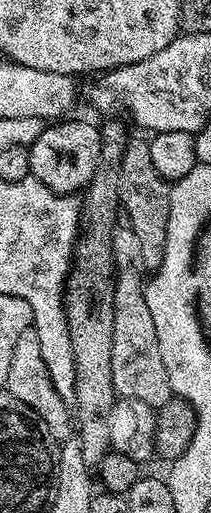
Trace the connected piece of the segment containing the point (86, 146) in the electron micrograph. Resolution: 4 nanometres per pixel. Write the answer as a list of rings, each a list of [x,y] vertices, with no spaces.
[[[66,117],[43,126],[40,137],[36,137],[36,141],[28,148],[30,175],[48,185],[48,189],[58,195],[73,195],[89,187],[100,157],[101,130],[82,119],[70,118],[74,117]]]

